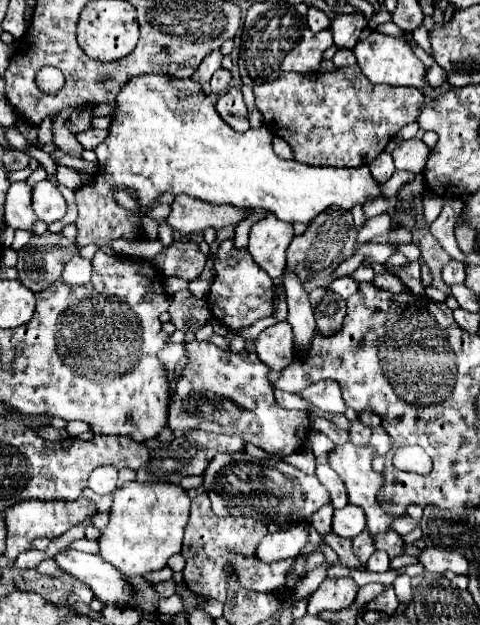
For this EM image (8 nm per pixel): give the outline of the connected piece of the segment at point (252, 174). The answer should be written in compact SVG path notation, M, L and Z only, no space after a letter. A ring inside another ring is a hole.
M169 73L137 75L133 77L133 81L129 81L129 85L121 87L121 93L117 93L113 103L115 107L109 115L111 117L111 125L107 129L109 133L105 141L95 149L97 161L99 161L95 181L91 187L79 189L77 191L79 197L75 197L77 209L79 209L77 247L89 245L89 243L95 243L97 247L101 247L109 239L117 239L121 235L127 239L135 239L143 233L143 227L135 215L131 213L115 215L119 213L113 193L111 193L115 185L121 189L133 187L139 195L141 209L151 205L161 193L171 193L171 195L187 193L191 197L205 199L209 203L229 203L241 209L247 209L247 207L265 209L289 223L297 223L297 221L309 223L313 221L317 213L329 207L341 207L349 211L355 203L365 203L367 199L379 195L379 183L373 179L367 165L361 165L355 169L337 169L337 167L313 167L313 165L305 165L299 161L285 161L275 155L273 151L275 135L265 125L257 129L249 129L245 133L237 133L221 119L221 115L215 109L213 99L203 93L201 83L193 81L191 77L177 79L177 77L171 77ZM207 151L225 151L227 155L231 155L233 163L221 165L217 163L215 157L213 159L207 157Z

